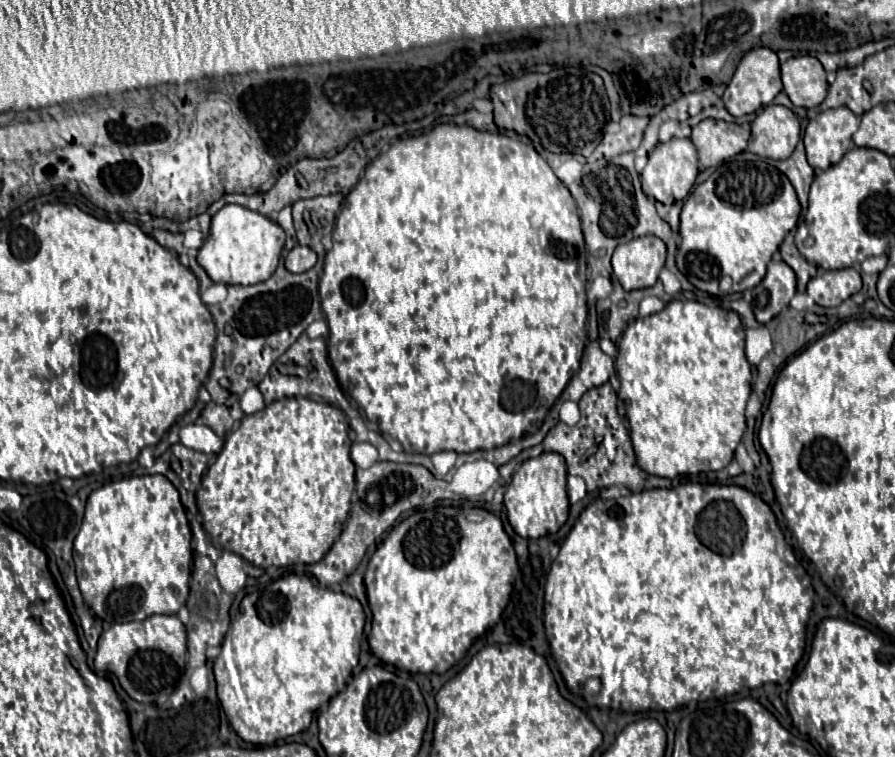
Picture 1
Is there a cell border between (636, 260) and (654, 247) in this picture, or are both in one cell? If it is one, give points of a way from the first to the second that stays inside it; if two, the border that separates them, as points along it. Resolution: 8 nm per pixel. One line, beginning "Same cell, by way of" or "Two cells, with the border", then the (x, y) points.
Same cell, by way of (647, 254)

